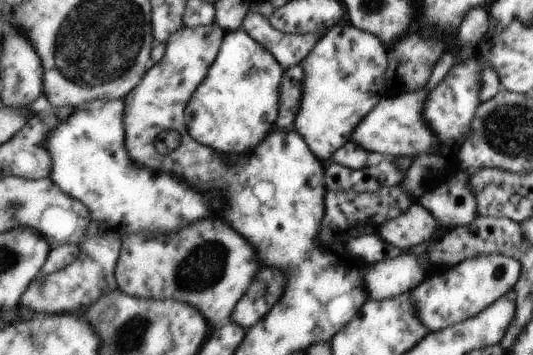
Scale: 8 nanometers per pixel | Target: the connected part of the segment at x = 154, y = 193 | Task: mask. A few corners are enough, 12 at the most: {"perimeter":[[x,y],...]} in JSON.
{"perimeter":[[125,99],[51,131],[50,178],[94,220],[172,232],[210,200],[138,168]]}

